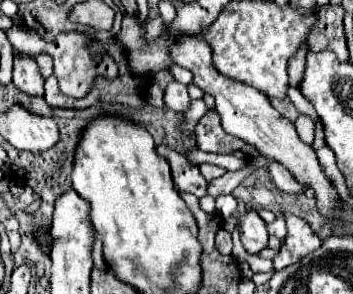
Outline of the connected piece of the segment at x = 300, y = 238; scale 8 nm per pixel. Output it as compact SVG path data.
M286 214L286 240L284 246L280 248L280 252L274 258L274 270L282 270L288 264L298 262L304 254L308 254L310 250L316 250L320 246L320 238L318 234L310 228L310 224L294 214Z

